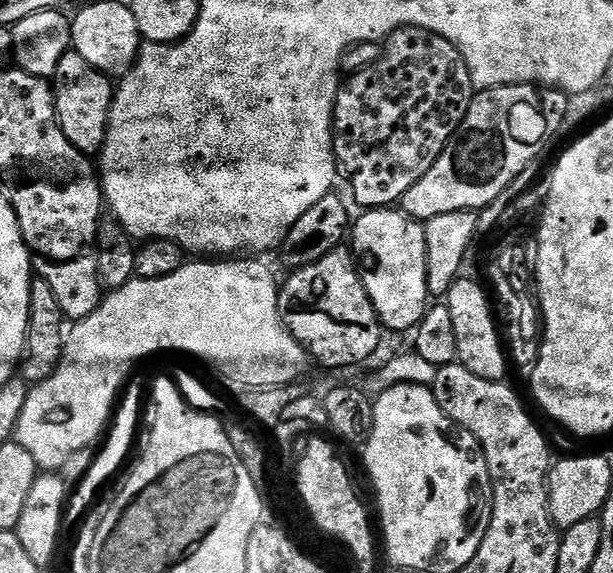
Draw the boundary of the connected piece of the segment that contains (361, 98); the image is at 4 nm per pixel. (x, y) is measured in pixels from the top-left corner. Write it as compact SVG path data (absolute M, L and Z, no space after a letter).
M421 26L398 28L384 39L380 58L374 60L374 64L362 68L356 74L347 75L340 83L340 91L336 97L336 107L332 117L332 151L336 157L336 168L339 177L343 181L344 178L348 181L348 186L352 189L352 194L356 197L356 202L360 205L360 208L395 207L404 194L410 192L410 188L414 188L414 184L418 184L418 180L422 180L422 176L426 176L426 172L430 172L434 160L438 160L438 156L442 156L446 144L452 138L452 133L462 124L473 97L474 87L470 76L470 68L466 64L466 60L462 60L462 52L458 52L458 48L454 48L454 44L450 44L450 40L446 40L429 30L423 30Z

